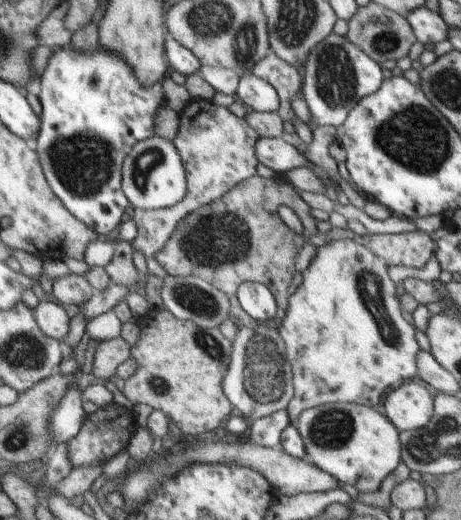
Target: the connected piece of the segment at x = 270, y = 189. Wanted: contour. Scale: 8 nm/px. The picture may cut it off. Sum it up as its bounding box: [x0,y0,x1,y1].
[154,174,319,328]

